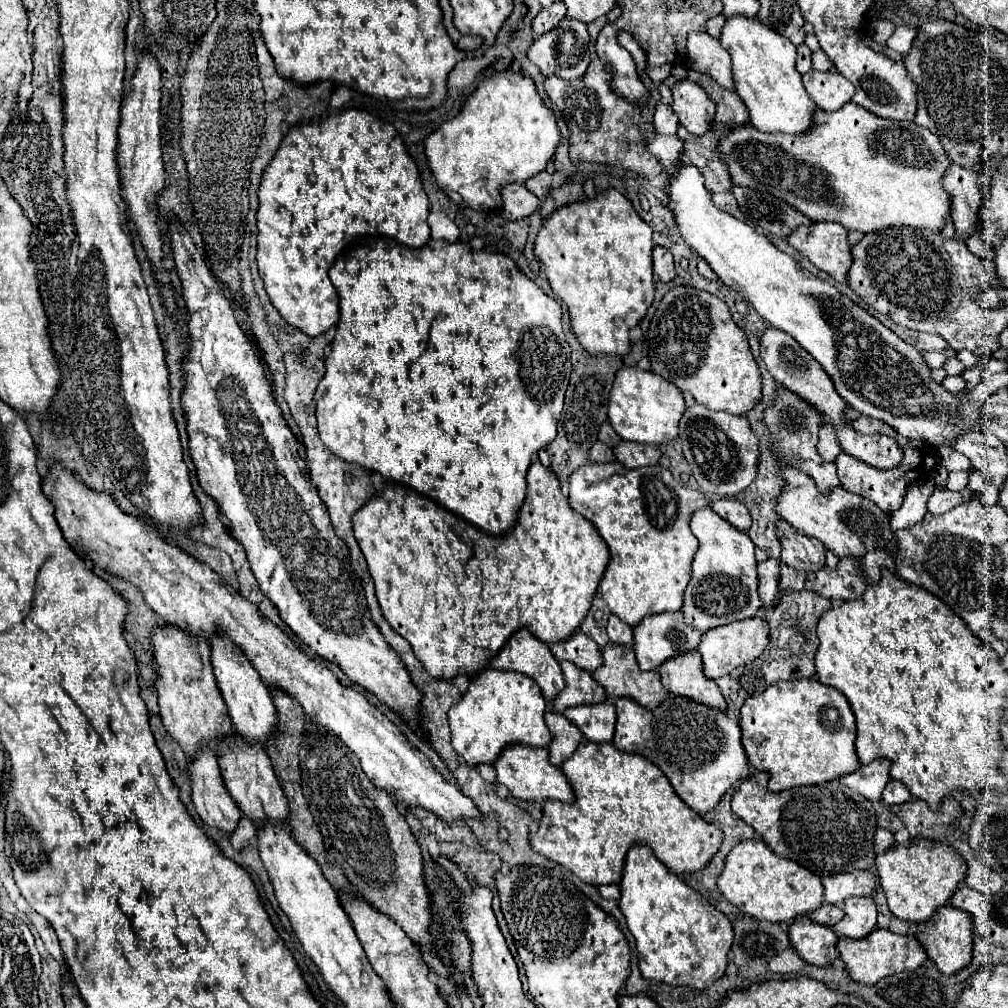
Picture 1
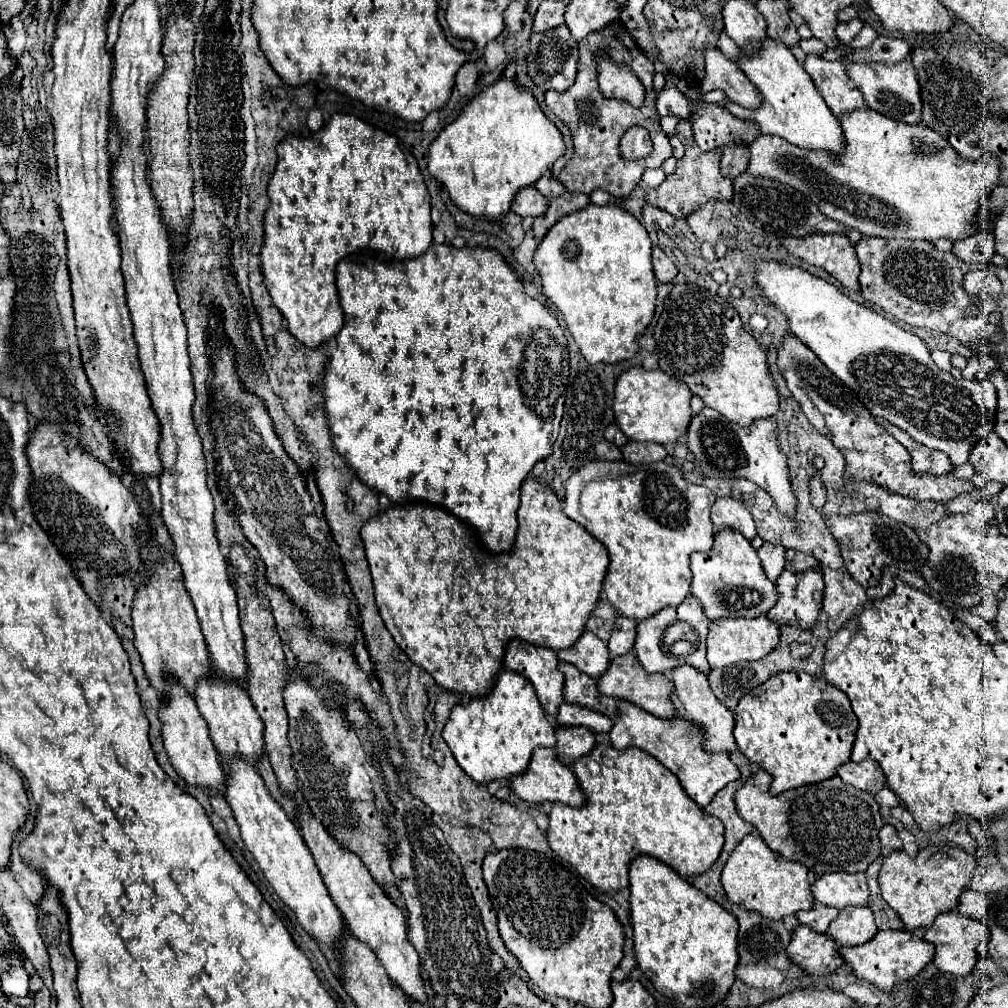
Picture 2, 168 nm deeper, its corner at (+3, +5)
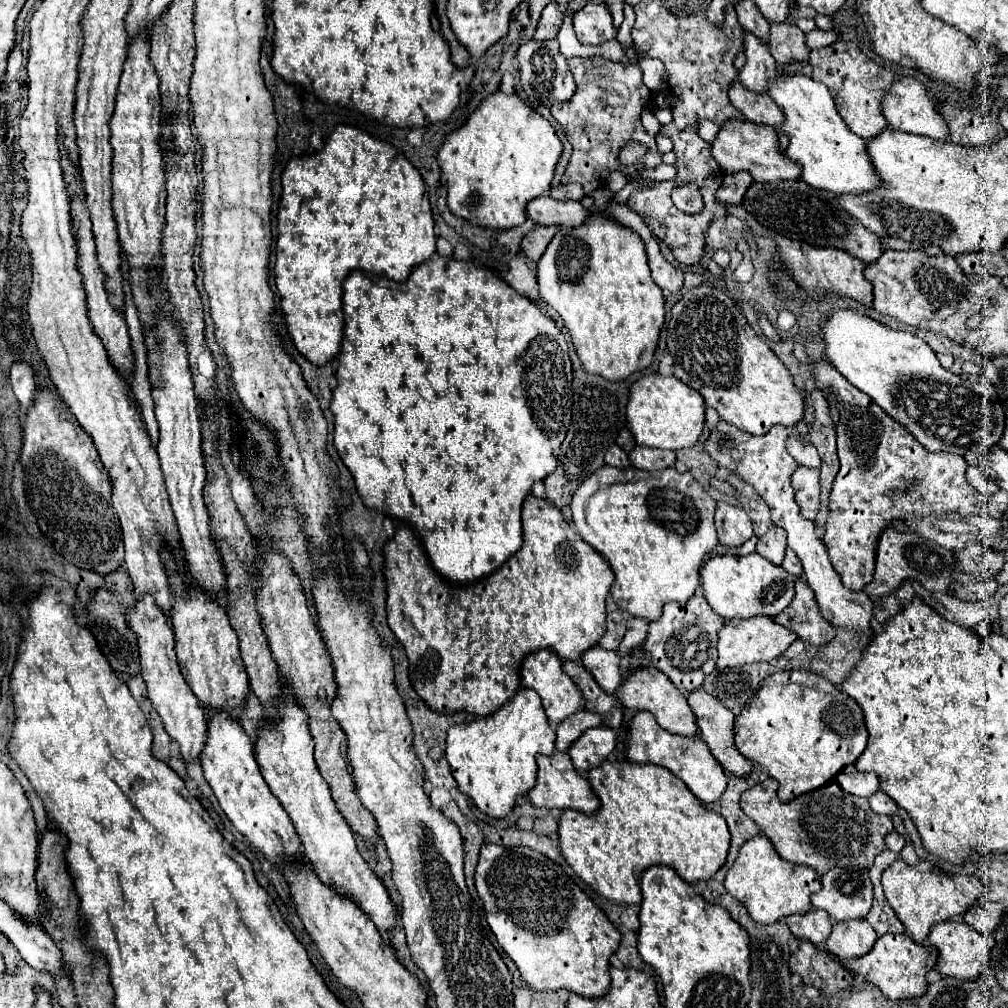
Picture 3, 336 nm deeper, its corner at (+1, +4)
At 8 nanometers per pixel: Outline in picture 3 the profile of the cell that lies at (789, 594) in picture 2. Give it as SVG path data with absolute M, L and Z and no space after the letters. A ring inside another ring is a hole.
M801 578L795 580L795 598L773 620L793 630L801 640L817 646L829 642L835 634L833 626L821 616L811 586Z

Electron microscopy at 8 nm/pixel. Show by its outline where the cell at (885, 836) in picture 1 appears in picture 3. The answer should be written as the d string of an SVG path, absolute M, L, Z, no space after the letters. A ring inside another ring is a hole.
M889 832L887 836L885 836L885 844L887 844L887 848L889 850L893 850L893 852L901 852L901 848L905 846L905 838L901 836L901 834L897 834L897 832Z

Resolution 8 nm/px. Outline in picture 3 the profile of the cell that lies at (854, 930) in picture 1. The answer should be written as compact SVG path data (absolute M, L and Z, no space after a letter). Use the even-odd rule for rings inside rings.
M843 920L833 924L833 932L825 942L825 950L837 956L839 960L845 958L859 958L867 954L877 940L877 932L865 920Z

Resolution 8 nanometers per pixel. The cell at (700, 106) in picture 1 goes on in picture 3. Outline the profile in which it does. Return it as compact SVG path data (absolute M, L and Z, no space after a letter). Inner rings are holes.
M729 120L725 122L717 138L711 142L711 154L723 168L723 172L733 174L737 170L747 170L755 182L777 182L777 180L797 180L801 168L795 162L789 162L787 156L777 152L777 132L773 126L753 124L749 120Z

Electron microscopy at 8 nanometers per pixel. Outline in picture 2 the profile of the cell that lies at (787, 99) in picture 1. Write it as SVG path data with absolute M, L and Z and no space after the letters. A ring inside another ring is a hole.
M763 39L759 57L747 57L745 53L741 53L737 59L737 65L745 71L751 83L761 91L763 95L761 107L747 111L731 102L723 91L713 90L701 96L698 103L689 102L690 112L694 112L701 102L714 103L725 107L735 117L755 121L761 127L763 135L779 135L801 149L827 151L831 157L839 157L843 153L845 141L843 141L843 129L841 129L839 119L831 113L821 93L817 91L813 79L807 75L807 71L797 63L797 59L791 55L791 51L783 43L777 43L773 39ZM773 79L775 79L775 85L773 85Z

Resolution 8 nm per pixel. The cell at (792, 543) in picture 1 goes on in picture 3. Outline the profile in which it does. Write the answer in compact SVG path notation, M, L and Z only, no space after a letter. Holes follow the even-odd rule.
M787 550L785 560L783 560L781 566L785 566L785 570L789 574L793 574L793 576L801 576L803 574L803 566L801 566L801 562L799 562L799 558L797 558L797 554L793 550Z

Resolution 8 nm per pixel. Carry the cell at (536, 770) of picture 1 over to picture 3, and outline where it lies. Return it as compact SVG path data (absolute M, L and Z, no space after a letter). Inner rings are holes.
M555 750L551 756L537 754L537 766L539 766L537 784L527 794L527 798L533 806L537 806L537 808L559 808L559 810L571 808L571 810L585 812L585 814L593 814L599 808L597 794L593 792L591 784L583 776L577 774L567 752Z

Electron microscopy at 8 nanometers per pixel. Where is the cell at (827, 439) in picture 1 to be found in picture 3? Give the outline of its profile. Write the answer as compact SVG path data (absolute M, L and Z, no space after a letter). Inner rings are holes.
M791 434L789 442L787 442L787 450L795 456L795 460L797 460L801 466L819 468L819 464L821 464L817 450L815 450L811 444L803 444L803 442L799 440L799 436L795 436L795 434Z

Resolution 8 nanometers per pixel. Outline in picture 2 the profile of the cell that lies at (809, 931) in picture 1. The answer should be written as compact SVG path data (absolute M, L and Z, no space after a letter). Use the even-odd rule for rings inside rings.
M799 925L793 931L787 955L811 975L831 975L843 965L843 957L839 955L835 941L831 941L829 935L815 933L805 925Z

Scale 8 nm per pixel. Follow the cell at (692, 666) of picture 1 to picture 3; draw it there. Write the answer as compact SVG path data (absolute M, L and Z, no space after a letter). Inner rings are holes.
M697 688L693 690L689 696L687 696L687 702L695 714L695 722L697 722L697 736L709 746L711 754L721 762L721 766L725 768L725 772L733 772L737 776L747 776L751 770L753 770L753 762L747 760L745 756L739 754L739 750L735 748L735 742L733 742L733 712L729 708L725 708L717 698L713 698L711 694L707 694L703 688Z

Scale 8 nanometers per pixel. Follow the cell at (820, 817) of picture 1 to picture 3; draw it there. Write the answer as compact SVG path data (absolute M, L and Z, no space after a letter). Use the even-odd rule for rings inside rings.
M767 778L741 794L741 810L761 828L765 836L769 836L783 860L811 866L819 874L829 872L833 866L849 864L871 868L873 858L885 850L885 834L893 830L889 816L873 812L867 798L841 790L837 782L801 794L791 802L781 802L777 798L777 782Z

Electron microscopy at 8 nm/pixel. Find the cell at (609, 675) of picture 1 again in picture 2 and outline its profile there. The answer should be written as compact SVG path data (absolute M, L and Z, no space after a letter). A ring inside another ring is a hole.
M627 653L623 657L615 657L607 669L607 673L599 679L597 683L599 687L599 693L603 695L609 695L609 697L617 697L617 699L623 699L623 701L629 701L629 703L635 703L637 707L645 709L647 713L655 715L655 717L661 717L661 719L675 719L677 713L673 709L673 703L671 703L671 693L673 693L673 681L669 681L663 673L647 673L641 665L639 665L639 659L635 657L635 653Z

